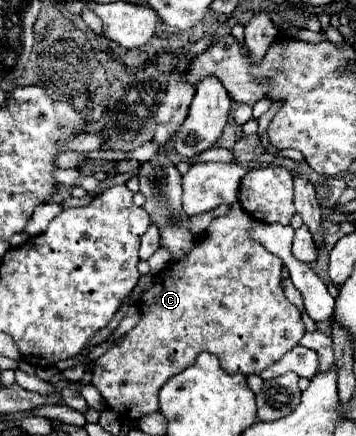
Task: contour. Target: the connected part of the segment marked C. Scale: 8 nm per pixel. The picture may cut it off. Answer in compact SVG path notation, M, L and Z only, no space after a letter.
M241 204L229 206L229 212L227 212L225 216L215 218L215 220L211 222L211 226L207 228L205 236L203 236L199 242L195 242L195 246L187 252L187 256L181 258L181 260L171 262L171 264L165 268L165 272L159 272L157 278L151 282L151 286L141 294L141 298L139 298L141 320L137 322L137 326L131 328L123 338L119 338L119 340L113 344L113 348L109 348L103 356L99 356L99 358L95 360L91 384L101 392L101 396L103 396L103 400L105 400L105 404L107 404L109 410L117 412L119 416L129 416L129 418L133 418L133 420L137 420L137 418L141 418L141 416L145 416L145 414L149 414L149 412L157 412L157 410L159 410L159 400L157 400L159 388L161 388L171 376L175 376L175 374L183 372L185 368L189 368L191 364L195 364L195 360L197 360L197 356L199 356L201 352L211 352L211 354L215 354L215 356L219 356L223 370L229 372L229 374L237 374L237 372L239 372L239 374L251 376L251 374L261 374L269 364L277 362L285 352L289 352L293 346L299 344L301 336L305 334L305 326L303 326L303 320L301 320L301 312L285 298L285 294L283 294L283 290L281 290L281 268L283 268L283 262L281 262L279 256L267 252L255 238L249 236L249 228L253 226L253 222L255 222L255 218L249 216L249 214L241 208Z

